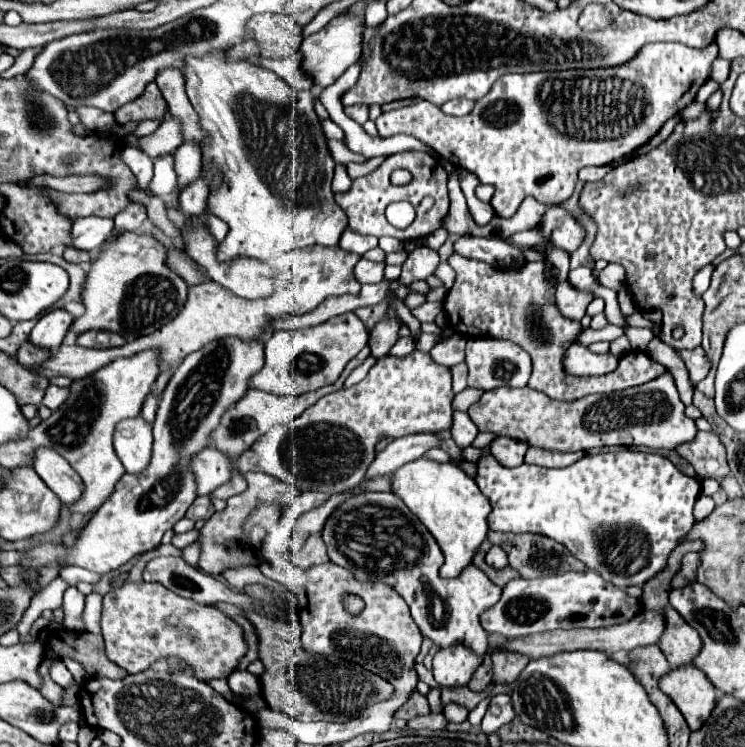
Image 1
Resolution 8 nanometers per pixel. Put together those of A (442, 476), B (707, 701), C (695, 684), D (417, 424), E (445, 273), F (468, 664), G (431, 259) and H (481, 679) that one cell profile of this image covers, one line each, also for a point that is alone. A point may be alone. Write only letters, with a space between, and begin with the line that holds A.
A
B C
D
E
F
G
H

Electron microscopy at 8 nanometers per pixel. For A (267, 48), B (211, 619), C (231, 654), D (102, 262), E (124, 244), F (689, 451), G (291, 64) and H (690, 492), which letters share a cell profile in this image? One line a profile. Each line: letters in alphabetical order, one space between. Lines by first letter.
A
B C
D E
F
G
H

